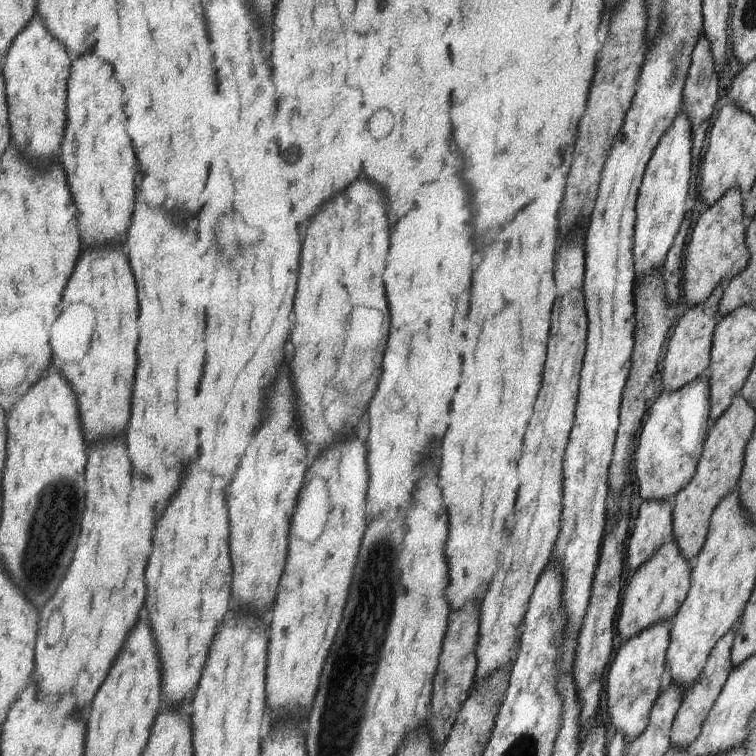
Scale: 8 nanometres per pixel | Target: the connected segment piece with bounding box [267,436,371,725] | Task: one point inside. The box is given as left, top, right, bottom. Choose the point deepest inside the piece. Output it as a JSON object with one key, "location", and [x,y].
{"location":[316,582]}

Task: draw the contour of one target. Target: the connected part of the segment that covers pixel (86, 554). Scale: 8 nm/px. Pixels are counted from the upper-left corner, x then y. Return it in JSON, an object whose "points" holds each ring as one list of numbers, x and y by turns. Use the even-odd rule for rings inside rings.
{"points":[[97,442,91,448,87,462,87,510,75,560,63,586,45,604,39,626,37,674,43,678,43,692,59,696,81,686,79,706,93,702,127,634,139,620,149,592,147,564,153,554,153,532,157,526,157,512,141,512,139,506,127,506,135,498,131,492,131,458,117,456,121,454,117,446,111,446,109,454,115,456,107,456,107,442]]}

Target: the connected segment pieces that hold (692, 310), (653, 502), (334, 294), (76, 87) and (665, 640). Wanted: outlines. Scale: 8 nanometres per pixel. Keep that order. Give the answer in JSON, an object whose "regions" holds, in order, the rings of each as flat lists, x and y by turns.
{"regions":[[[724,277,703,303,687,308,683,316,677,319,671,338,667,342,667,352,660,362,663,369,661,372,663,391,675,391,696,377,700,377,708,369,711,340,718,319,718,303,728,280,729,278]],[[650,499,639,504,624,558,629,570,635,571,663,542,672,540,671,512,668,503,663,499]],[[357,180,343,192,339,192,333,200,325,202,325,206,313,216,309,222,307,238,303,244,303,266,299,278,299,294,295,300,297,324,291,334,291,344,295,346,295,356,291,358,291,366,295,368,295,382,299,382,299,402,335,402,343,394,343,386,331,382,331,374,337,374,339,360,345,350,349,314,357,306,377,308,385,316,383,338,379,344,377,360,383,358,387,350,387,338,391,336,391,306,387,302,387,288,383,284,383,272,387,270,387,254,391,248,391,232,387,218,387,198,379,184,373,180]],[[85,54,72,61,70,74,69,100,67,100,67,134,63,138,63,166,67,178,71,178,71,192,81,208,81,234,89,234,93,240,85,240,91,246,95,240,127,240,127,230,131,226,131,216,135,210,135,178,139,174,139,162,135,156,133,140,127,132,129,118,123,104,123,86,115,78,113,66,99,58,97,54]],[[658,621,648,628,623,641,613,662,609,664,605,676,605,696,607,698,607,715,621,734,623,742,635,739,647,727,648,717,659,694,660,676,665,666,665,654,668,650,670,622]]]}

